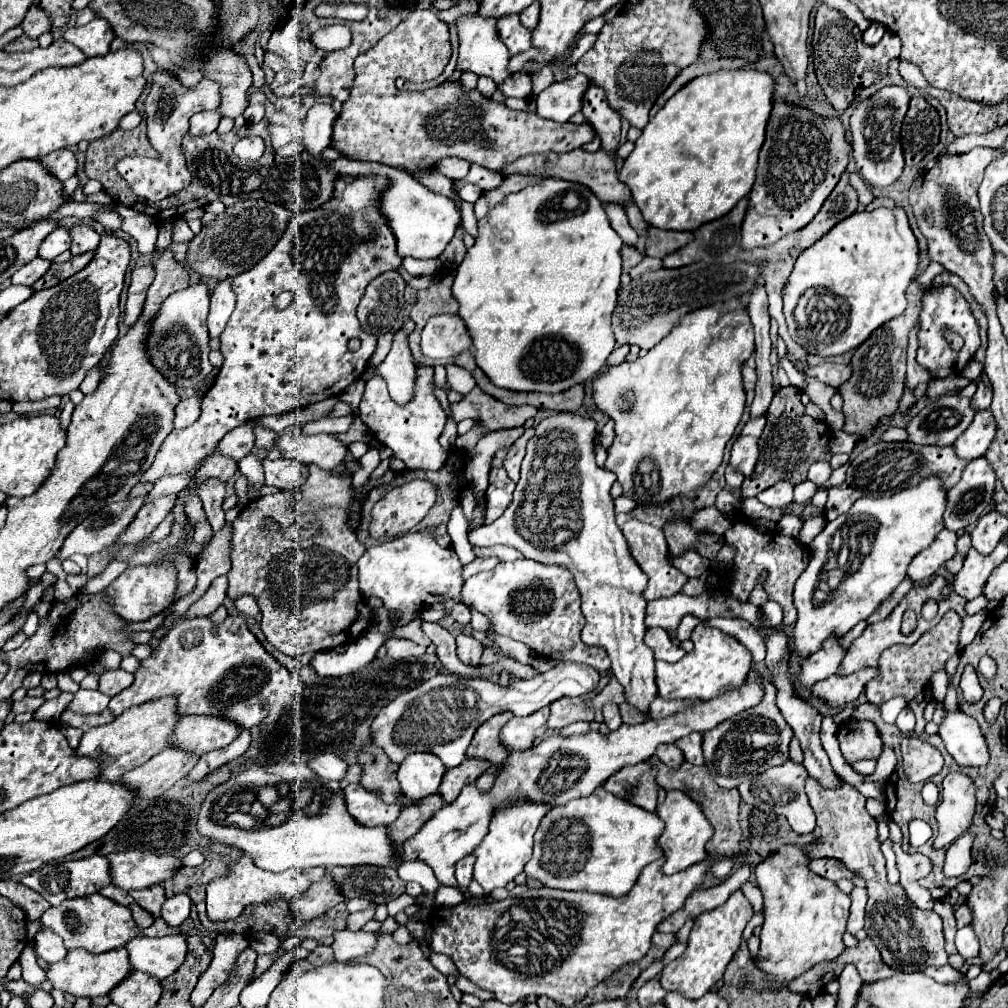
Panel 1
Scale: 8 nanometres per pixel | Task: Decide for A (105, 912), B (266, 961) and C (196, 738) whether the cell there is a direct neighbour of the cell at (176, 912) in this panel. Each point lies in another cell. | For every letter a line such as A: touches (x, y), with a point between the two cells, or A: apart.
A: touches (169, 925)
B: apart
C: apart

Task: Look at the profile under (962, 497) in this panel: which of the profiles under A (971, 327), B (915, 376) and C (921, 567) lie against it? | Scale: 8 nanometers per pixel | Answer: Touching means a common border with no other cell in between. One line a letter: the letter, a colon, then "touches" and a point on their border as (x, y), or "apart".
A: apart
B: apart
C: touches (950, 530)

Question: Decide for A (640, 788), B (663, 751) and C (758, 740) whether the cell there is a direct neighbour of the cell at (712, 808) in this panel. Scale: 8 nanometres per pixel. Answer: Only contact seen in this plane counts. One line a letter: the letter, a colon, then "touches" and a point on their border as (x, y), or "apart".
A: touches (654, 774)
B: touches (667, 765)
C: touches (715, 781)

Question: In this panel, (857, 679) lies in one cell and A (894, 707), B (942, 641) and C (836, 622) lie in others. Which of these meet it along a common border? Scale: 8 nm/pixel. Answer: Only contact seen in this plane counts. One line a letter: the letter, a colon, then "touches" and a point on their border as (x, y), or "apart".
A: apart
B: touches (872, 679)
C: apart

